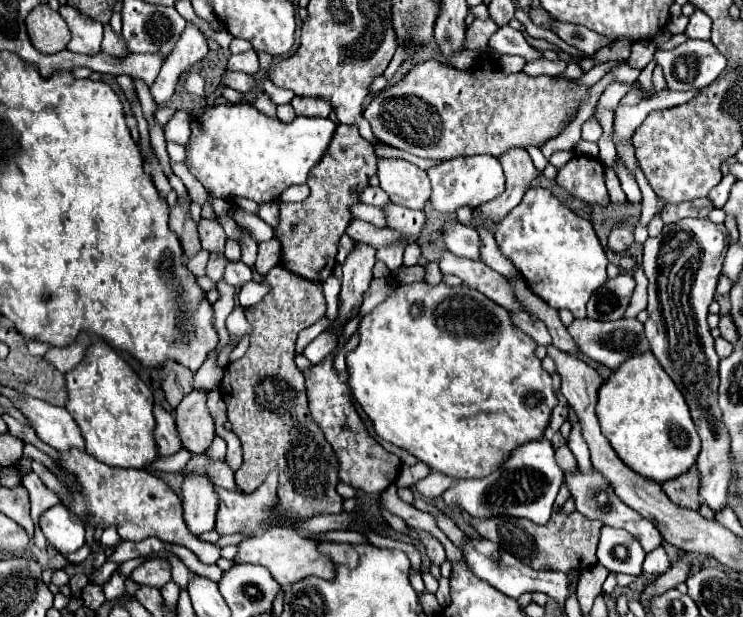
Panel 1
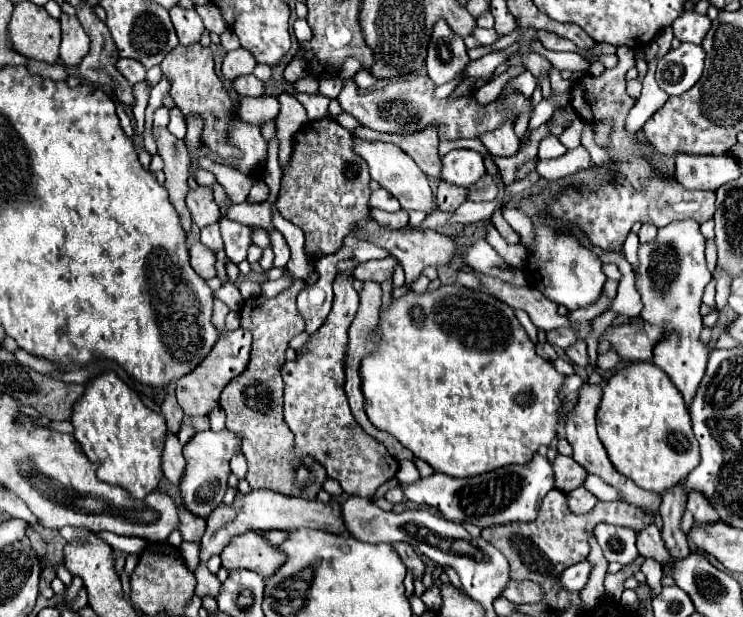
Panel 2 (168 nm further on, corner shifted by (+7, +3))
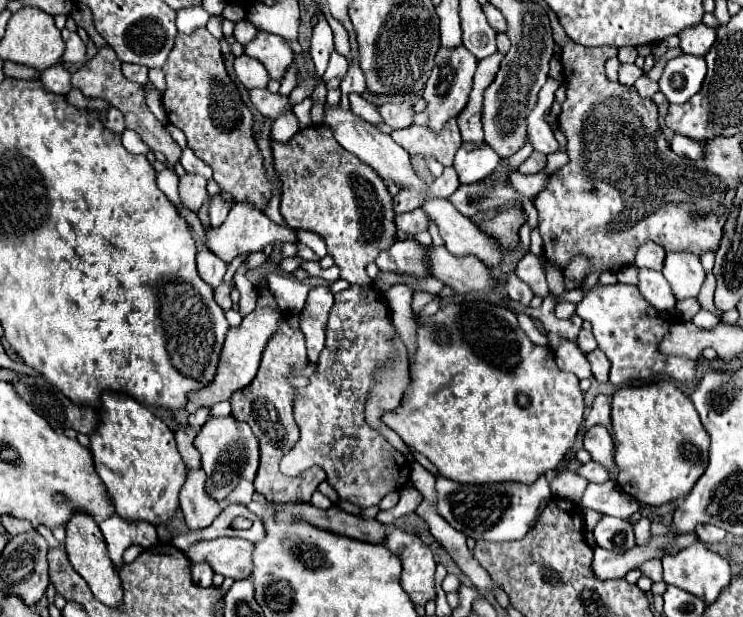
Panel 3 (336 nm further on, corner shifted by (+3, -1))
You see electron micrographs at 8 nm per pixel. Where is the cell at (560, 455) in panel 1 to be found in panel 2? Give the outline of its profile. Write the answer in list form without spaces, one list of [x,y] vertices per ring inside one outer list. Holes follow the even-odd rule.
[[[557,455],[553,463],[553,471],[555,471],[555,487],[559,487],[559,491],[563,493],[573,491],[575,487],[583,485],[583,481],[587,479],[585,469],[573,457],[565,457],[565,455]]]

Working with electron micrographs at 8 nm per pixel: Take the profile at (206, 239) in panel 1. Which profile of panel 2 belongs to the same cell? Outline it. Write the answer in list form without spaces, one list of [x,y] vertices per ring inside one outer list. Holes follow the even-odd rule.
[[[201,185],[197,189],[189,189],[189,193],[185,197],[185,203],[187,203],[187,209],[191,211],[193,223],[199,229],[219,221],[219,217],[221,217],[219,207],[217,207],[217,203],[213,199],[213,191],[211,189],[203,189]]]

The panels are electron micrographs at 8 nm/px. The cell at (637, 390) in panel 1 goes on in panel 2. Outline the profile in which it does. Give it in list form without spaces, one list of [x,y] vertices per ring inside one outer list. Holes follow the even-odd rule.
[[[641,361],[641,363],[631,363],[623,369],[619,369],[603,387],[603,401],[597,413],[597,433],[607,449],[607,455],[613,463],[613,467],[629,477],[637,487],[653,491],[653,493],[663,493],[677,483],[681,483],[695,465],[699,465],[699,443],[693,435],[691,429],[691,417],[685,407],[685,401],[671,383],[671,379],[651,361]]]

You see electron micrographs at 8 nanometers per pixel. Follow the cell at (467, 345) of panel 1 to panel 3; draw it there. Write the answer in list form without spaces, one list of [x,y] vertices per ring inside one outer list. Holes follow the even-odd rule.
[[[449,301],[445,303],[435,315],[431,317],[415,317],[415,333],[417,333],[417,347],[413,351],[413,363],[409,365],[409,385],[397,409],[383,413],[381,421],[391,427],[413,451],[423,453],[439,471],[439,475],[459,481],[459,483],[497,483],[497,481],[519,481],[519,483],[533,483],[539,475],[547,471],[555,471],[563,459],[563,455],[571,449],[579,425],[583,421],[583,393],[579,389],[579,379],[573,373],[563,373],[549,347],[539,347],[529,341],[525,331],[519,327],[517,317],[511,309],[493,305],[487,301]]]

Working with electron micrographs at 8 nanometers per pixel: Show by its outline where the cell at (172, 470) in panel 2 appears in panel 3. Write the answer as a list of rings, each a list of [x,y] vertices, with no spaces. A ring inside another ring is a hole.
[[[187,467],[179,501],[189,529],[209,527],[213,519],[221,513],[221,505],[217,501],[211,501],[211,497],[207,497],[205,473],[201,469]]]

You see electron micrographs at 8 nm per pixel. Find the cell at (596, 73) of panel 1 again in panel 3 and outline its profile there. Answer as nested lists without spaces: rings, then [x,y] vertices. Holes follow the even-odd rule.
[[[499,163],[495,171],[473,185],[461,185],[453,195],[451,203],[465,215],[473,217],[477,213],[485,213],[489,209],[499,209],[509,201],[519,199],[519,193],[507,183],[511,175],[511,167],[507,163]]]

